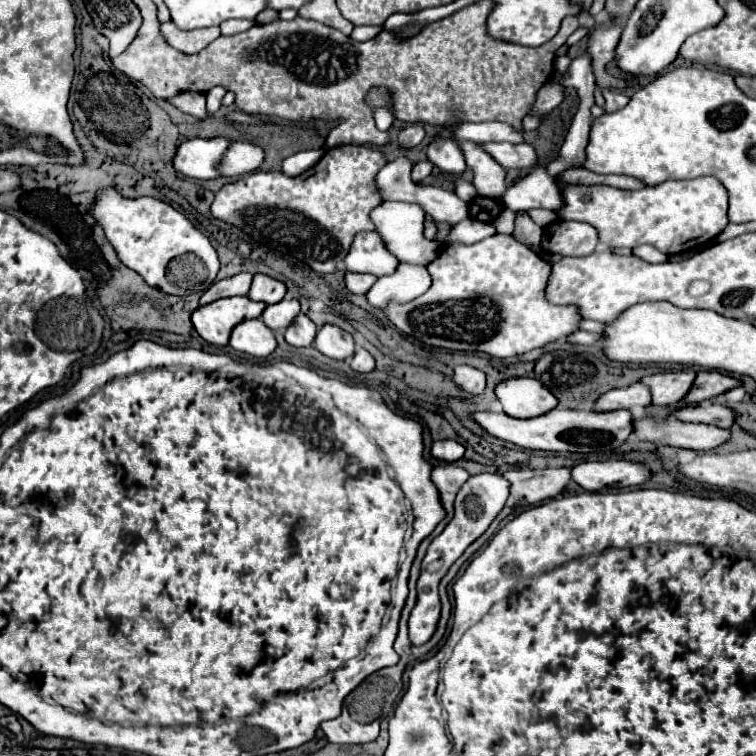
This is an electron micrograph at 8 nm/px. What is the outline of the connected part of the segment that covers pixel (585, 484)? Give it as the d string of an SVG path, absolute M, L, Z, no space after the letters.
M604 461L604 463L580 463L572 467L572 481L586 491L624 489L636 487L648 481L648 469L630 461Z

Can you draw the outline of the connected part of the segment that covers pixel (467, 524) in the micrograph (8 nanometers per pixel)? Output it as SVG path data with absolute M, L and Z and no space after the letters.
M482 473L476 477L470 477L462 489L458 491L454 499L454 517L446 525L446 529L430 543L428 553L420 565L420 577L416 581L418 589L418 601L416 607L410 613L408 619L408 629L410 629L410 641L412 645L422 645L426 643L432 633L436 631L436 623L440 617L440 599L438 599L438 583L450 569L450 565L464 553L464 549L474 543L494 521L498 511L504 507L508 499L508 481L502 475L492 475L492 473Z

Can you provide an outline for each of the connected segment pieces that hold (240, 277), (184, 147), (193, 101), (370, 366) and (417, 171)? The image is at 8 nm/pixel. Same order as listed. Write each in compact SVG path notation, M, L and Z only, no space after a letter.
M238 273L234 277L216 281L202 297L200 297L200 305L208 305L216 299L222 297L236 297L236 295L248 295L250 291L250 283L252 283L252 275L250 273Z
M186 139L176 147L172 165L174 171L188 179L216 179L216 163L226 151L228 141L216 139Z
M180 93L176 97L172 97L170 101L172 105L176 105L180 111L188 113L188 115L194 115L194 117L206 117L206 109L204 109L204 103L206 103L206 95L204 93Z
M356 349L354 357L350 361L350 367L356 373L370 373L370 371L374 371L374 359L366 349Z
M422 161L422 163L416 163L414 165L414 173L412 173L412 181L414 183L420 183L422 179L426 179L432 171L432 163L430 161Z

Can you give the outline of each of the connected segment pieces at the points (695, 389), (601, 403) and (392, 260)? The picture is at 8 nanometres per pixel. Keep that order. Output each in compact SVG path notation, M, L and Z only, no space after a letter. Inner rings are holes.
M700 371L694 379L694 385L690 387L688 395L684 397L684 403L696 405L704 399L712 399L732 387L738 387L740 381L732 379L730 375L722 375L718 371Z
M634 383L624 389L612 389L604 395L600 395L592 407L592 411L618 411L618 409L628 409L628 411L638 411L650 405L650 395L648 389L642 383Z
M362 231L352 241L348 255L344 257L346 271L354 273L372 273L376 277L390 275L398 265L398 259L384 247L380 233Z

